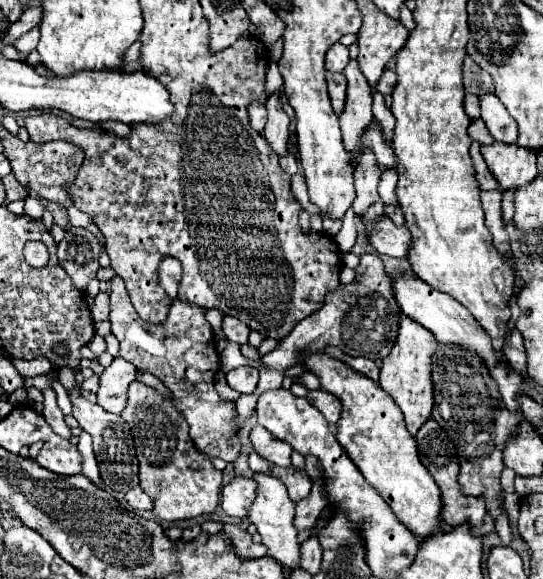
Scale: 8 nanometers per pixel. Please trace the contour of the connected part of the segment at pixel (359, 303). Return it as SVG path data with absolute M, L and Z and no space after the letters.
M364 254L360 258L360 264L356 268L356 280L352 284L342 284L336 290L332 290L326 296L324 306L314 312L312 316L304 318L302 322L296 324L292 334L278 344L276 350L266 354L262 358L264 368L260 370L260 382L256 386L254 394L240 396L236 400L236 410L238 410L238 424L244 424L246 418L254 412L256 400L262 392L274 390L282 386L284 380L284 370L294 366L300 360L298 352L318 352L322 350L324 344L340 348L344 354L356 358L372 358L372 360L382 360L390 354L390 348L398 336L398 320L400 320L400 308L394 300L392 284L390 278L384 270L384 264L378 254Z

